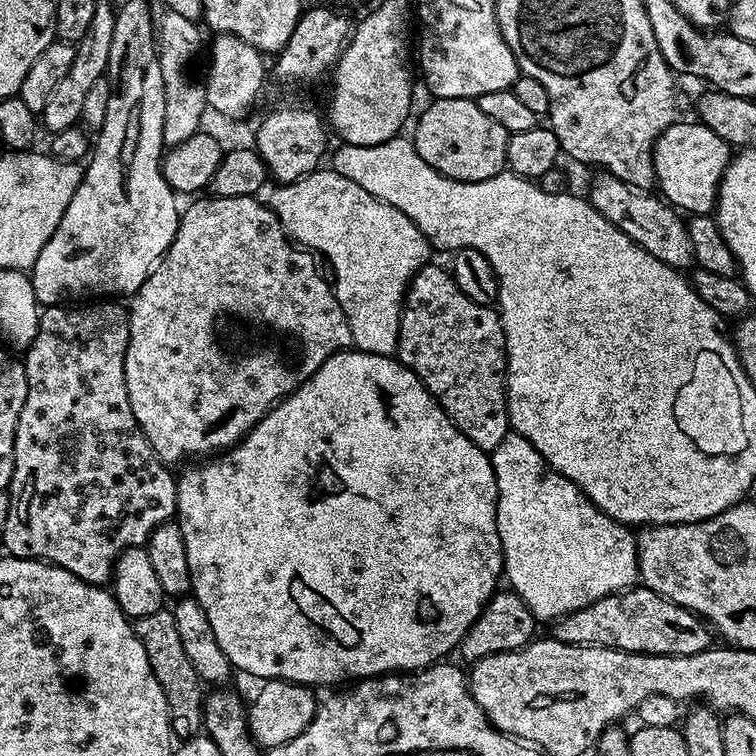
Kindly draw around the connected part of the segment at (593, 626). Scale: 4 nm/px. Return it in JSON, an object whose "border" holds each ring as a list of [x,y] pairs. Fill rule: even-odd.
{"border":[[[633,586],[623,592],[614,592],[611,596],[598,598],[593,604],[560,617],[551,628],[551,635],[567,644],[600,644],[603,648],[617,648],[623,652],[645,652],[647,656],[689,656],[706,651],[713,643],[713,633],[709,625],[696,613],[643,586]]]}

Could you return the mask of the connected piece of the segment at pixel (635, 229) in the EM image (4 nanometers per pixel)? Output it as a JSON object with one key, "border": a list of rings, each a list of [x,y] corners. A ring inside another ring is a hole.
{"border":[[[600,170],[595,173],[592,185],[586,191],[586,199],[622,234],[626,234],[634,242],[638,242],[654,258],[666,262],[677,270],[688,270],[693,267],[692,243],[685,217],[671,204],[665,202],[655,191],[639,188],[633,184],[622,182],[609,172]]]}

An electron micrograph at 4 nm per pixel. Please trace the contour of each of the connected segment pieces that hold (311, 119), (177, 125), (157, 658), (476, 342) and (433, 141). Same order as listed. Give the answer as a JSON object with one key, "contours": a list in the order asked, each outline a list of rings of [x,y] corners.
{"contours":[[[[284,104],[264,116],[264,121],[256,128],[256,153],[264,160],[268,175],[277,185],[289,184],[321,167],[320,159],[329,151],[329,129],[326,120],[312,108],[304,104]]],[[[170,11],[163,13],[164,18],[158,22],[158,51],[162,66],[162,86],[166,94],[166,114],[162,114],[165,145],[171,146],[186,142],[198,131],[201,131],[206,113],[204,89],[188,77],[188,67],[200,48],[201,25],[190,18],[182,18],[182,14]]],[[[162,607],[154,614],[135,617],[134,627],[138,642],[142,642],[142,650],[146,650],[146,658],[150,658],[150,670],[154,670],[158,686],[162,686],[162,694],[168,703],[168,721],[173,737],[185,741],[201,735],[206,692],[199,674],[194,666],[190,666],[190,658],[186,658],[186,649],[182,647],[182,637],[178,635],[174,614],[167,607]]],[[[429,262],[412,276],[404,298],[404,309],[400,312],[396,356],[428,387],[432,397],[444,407],[445,414],[456,423],[458,430],[462,430],[462,434],[470,437],[482,451],[491,454],[498,442],[508,436],[508,351],[500,313],[495,307],[479,304],[467,296],[456,285],[447,267],[439,268],[435,262]]],[[[436,98],[420,116],[416,133],[410,136],[422,162],[434,166],[446,178],[462,182],[482,182],[505,171],[508,159],[509,133],[494,118],[466,98]]]]}

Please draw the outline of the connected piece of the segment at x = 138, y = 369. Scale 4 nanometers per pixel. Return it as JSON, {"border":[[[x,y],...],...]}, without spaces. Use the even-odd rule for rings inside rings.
{"border":[[[209,195],[208,200],[200,200],[204,198],[196,198],[192,205],[187,209],[183,209],[180,225],[176,231],[175,238],[172,239],[172,244],[166,250],[166,254],[161,258],[160,263],[157,264],[146,282],[142,282],[142,286],[131,297],[130,311],[128,313],[128,325],[130,326],[130,334],[128,335],[128,349],[124,355],[124,365],[126,366],[126,390],[130,394],[130,410],[134,414],[134,418],[138,422],[138,426],[146,434],[146,438],[150,442],[152,449],[156,451],[158,459],[164,461],[169,466],[176,466],[179,460],[184,460],[187,456],[204,456],[209,454],[219,453],[221,450],[231,449],[233,446],[240,443],[251,428],[258,423],[264,416],[265,412],[271,410],[272,405],[279,404],[285,396],[288,396],[298,386],[302,386],[302,382],[306,382],[318,370],[318,366],[322,366],[322,362],[326,362],[326,358],[330,358],[336,352],[342,352],[353,347],[352,335],[350,334],[350,326],[346,322],[346,314],[342,310],[342,306],[338,302],[333,285],[324,281],[324,276],[320,273],[320,268],[316,265],[317,257],[311,251],[305,250],[303,247],[294,246],[293,241],[289,239],[283,228],[280,227],[280,220],[273,214],[271,207],[267,203],[264,204],[260,198],[256,196],[239,196],[238,198],[222,198],[221,196]]]}

